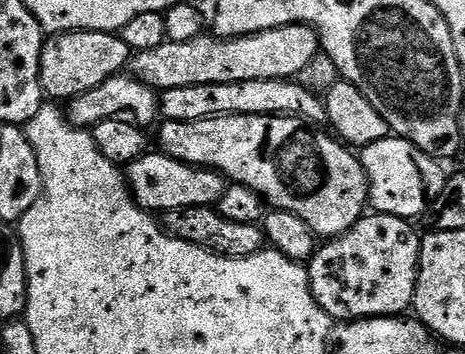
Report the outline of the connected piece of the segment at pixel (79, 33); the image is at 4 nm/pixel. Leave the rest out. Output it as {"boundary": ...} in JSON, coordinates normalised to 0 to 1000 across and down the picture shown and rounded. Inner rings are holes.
{"boundary":[[[170,82],[101,102],[90,119],[86,155],[90,260],[118,288],[146,288],[163,268],[181,268],[181,257],[198,257],[215,246],[215,234],[256,215],[277,186],[282,158],[275,121],[267,121],[254,93],[202,93],[196,82]]]}

